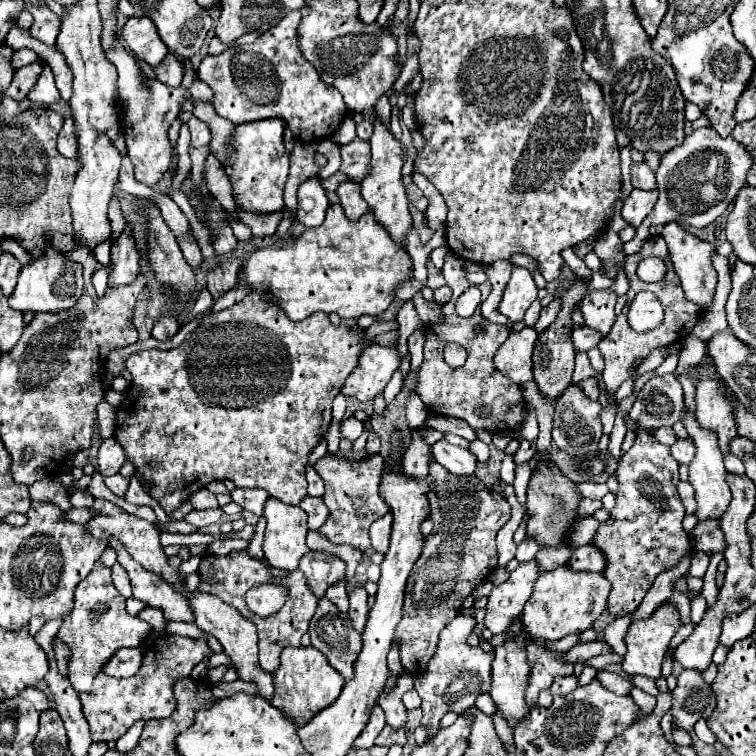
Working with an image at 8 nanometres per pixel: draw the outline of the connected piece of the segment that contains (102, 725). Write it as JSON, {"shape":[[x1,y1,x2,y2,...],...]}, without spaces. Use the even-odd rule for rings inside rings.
{"shape":[[164,632,144,652,144,660,138,674,130,678,110,678,106,674,98,674,92,684,92,694,78,694,82,702,82,714,90,724,92,742,118,740,138,720,168,718,176,708,176,700,172,696,174,680,190,676,192,668,210,652,212,650,206,638,190,640,186,636]]}

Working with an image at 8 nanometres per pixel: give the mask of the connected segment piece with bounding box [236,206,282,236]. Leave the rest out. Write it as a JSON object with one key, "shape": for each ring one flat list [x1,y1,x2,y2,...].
{"shape":[[236,206,238,218,242,220,242,224,246,224,254,236,270,236,276,232,276,226,282,218,282,212,276,214,244,214,240,210,240,206]]}

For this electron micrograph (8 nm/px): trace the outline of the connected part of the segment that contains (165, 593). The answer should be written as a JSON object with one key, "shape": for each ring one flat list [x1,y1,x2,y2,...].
{"shape":[[108,538,108,546,116,550,118,564,128,572,128,576,132,580,134,598,142,600,148,606,162,608,166,620,182,620,182,622,192,622,194,620,194,614,188,606,188,600,182,594,174,592,174,588,164,578,144,570,124,550,124,546,120,546,120,542,116,542,116,538]]}

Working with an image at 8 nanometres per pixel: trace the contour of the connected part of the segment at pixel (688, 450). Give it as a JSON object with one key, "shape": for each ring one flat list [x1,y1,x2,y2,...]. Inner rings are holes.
{"shape":[[678,438,678,440,670,446,670,452,672,452,672,456,674,456,680,464,690,464,692,458,694,458,696,448,694,448,694,444,692,444,690,438,684,438,684,440]]}

